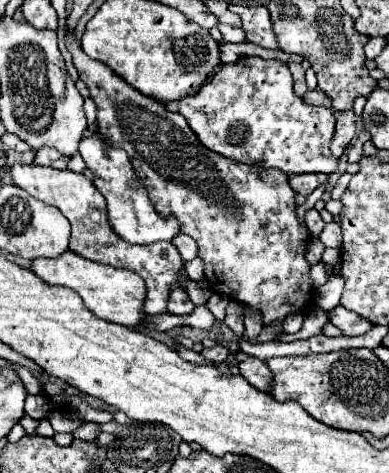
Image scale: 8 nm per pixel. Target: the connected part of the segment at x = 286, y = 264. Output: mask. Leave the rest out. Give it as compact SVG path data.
M65 28L65 46L73 56L73 64L79 70L79 78L87 84L89 94L97 106L97 126L101 136L117 148L123 148L137 176L145 182L149 190L149 198L161 214L175 214L181 232L189 234L199 244L199 258L205 262L205 278L209 282L211 292L223 294L231 300L239 300L241 304L257 310L263 318L263 324L283 322L289 314L303 312L305 300L313 294L311 284L311 264L307 262L307 246L309 246L309 230L297 218L295 190L289 186L287 174L275 168L247 166L233 162L221 154L211 152L201 146L197 134L189 128L187 120L181 114L165 110L165 104L155 98L143 96L139 90L133 90L127 82L117 78L109 66L99 60L91 60L79 44L75 30Z

